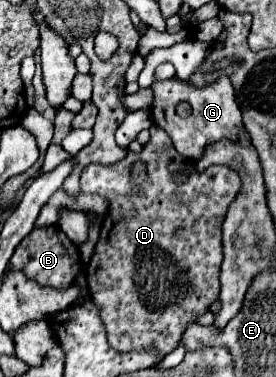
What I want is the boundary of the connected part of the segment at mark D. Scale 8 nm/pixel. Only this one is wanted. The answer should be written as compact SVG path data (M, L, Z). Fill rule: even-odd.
M150 126L150 142L140 152L128 150L122 162L110 166L86 166L80 176L80 186L82 192L96 192L110 202L102 222L102 234L110 234L106 240L96 244L86 266L90 300L96 304L102 324L106 326L108 344L116 352L154 350L160 356L172 352L178 346L186 326L194 324L198 316L206 314L220 296L220 264L224 258L222 222L230 202L238 194L238 174L226 166L210 166L200 172L194 162L186 162L186 158L174 150L170 136L162 128ZM138 161L148 164L148 178L140 188L135 189L131 182L131 166ZM178 170L190 170L184 182L174 178L174 172L178 174ZM122 218L124 228L112 228L116 222L122 222ZM178 230L184 230L182 238L176 236Z

